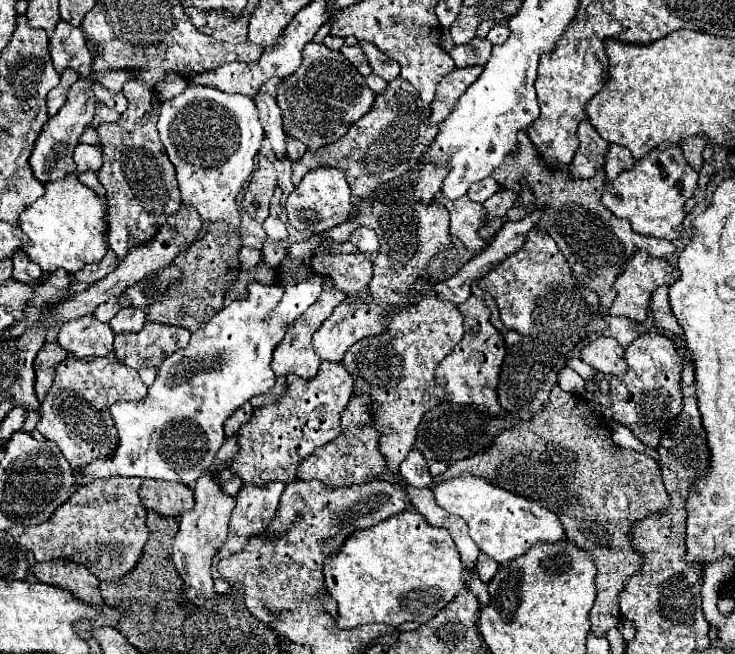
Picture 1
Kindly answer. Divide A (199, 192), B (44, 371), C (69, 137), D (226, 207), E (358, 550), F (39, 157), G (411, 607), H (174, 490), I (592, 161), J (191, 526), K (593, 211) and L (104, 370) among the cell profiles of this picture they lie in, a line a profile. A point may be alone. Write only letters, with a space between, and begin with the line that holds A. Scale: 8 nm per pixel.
A D
B
C F
E G
H
I
J
K
L

